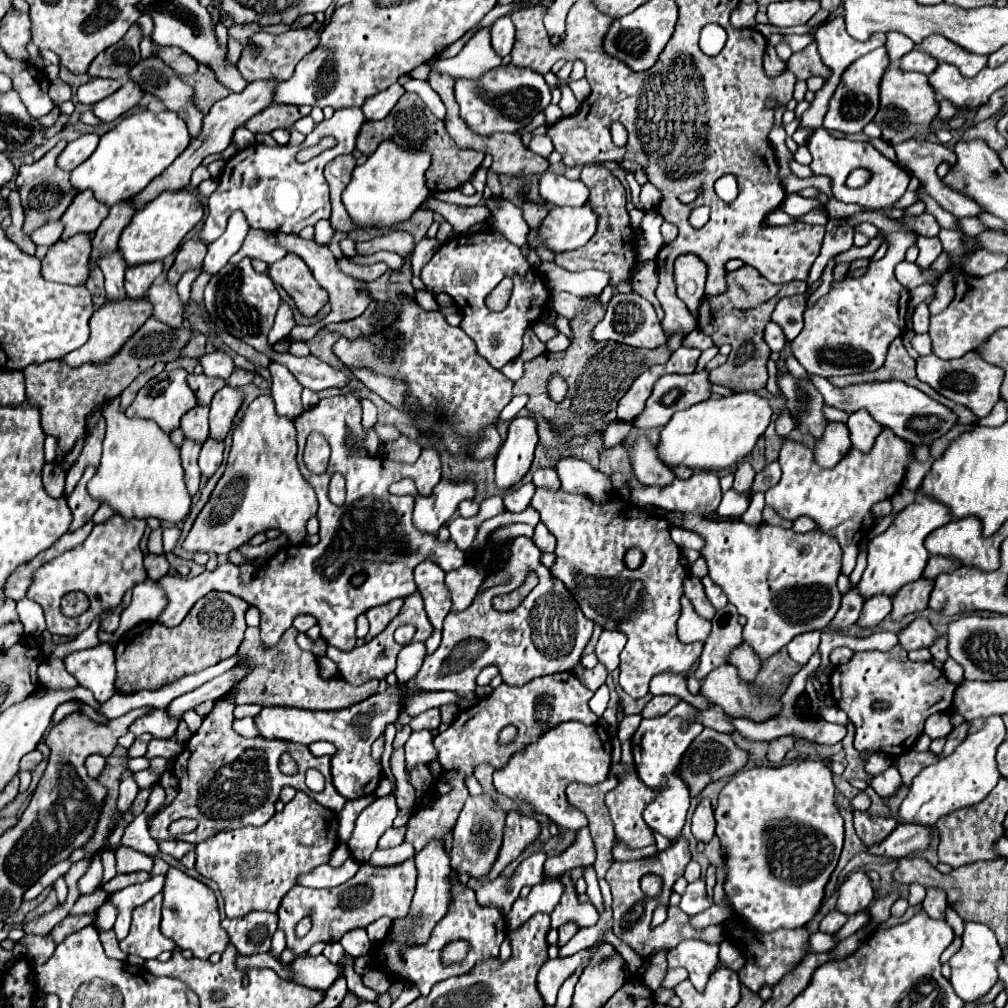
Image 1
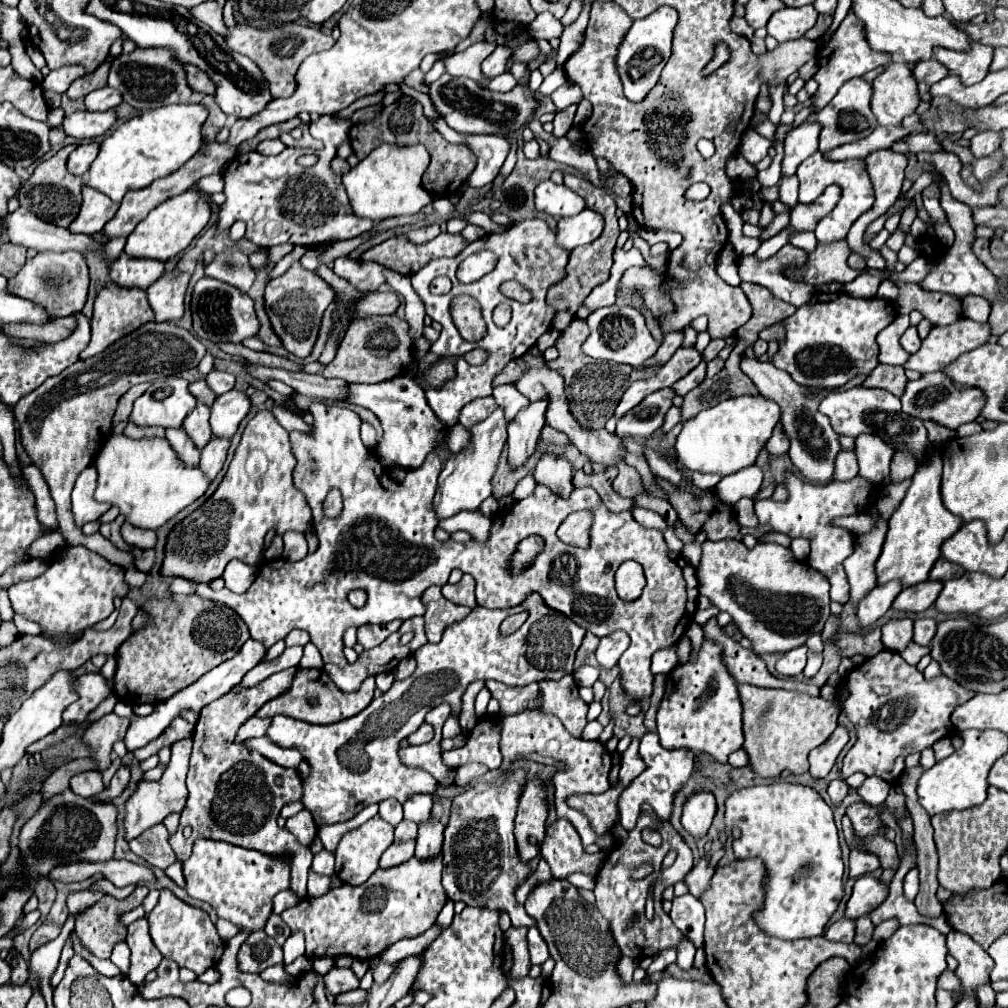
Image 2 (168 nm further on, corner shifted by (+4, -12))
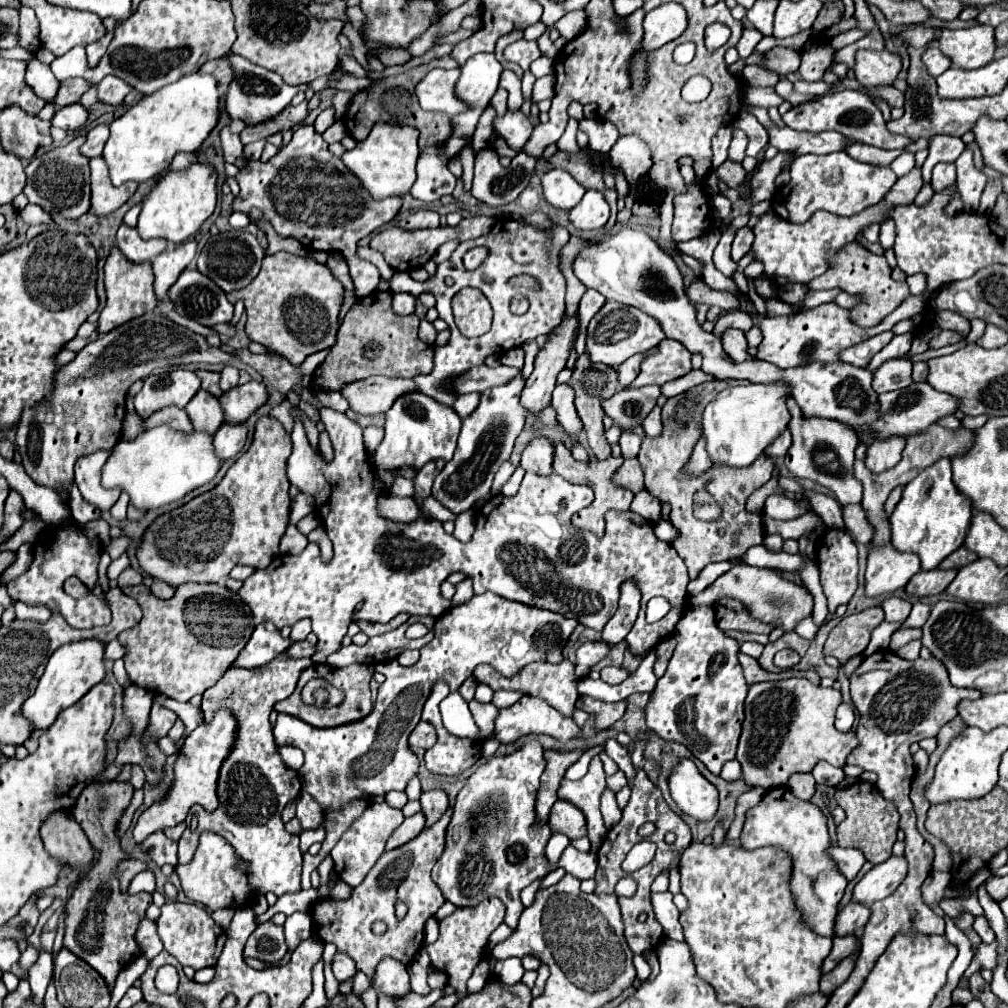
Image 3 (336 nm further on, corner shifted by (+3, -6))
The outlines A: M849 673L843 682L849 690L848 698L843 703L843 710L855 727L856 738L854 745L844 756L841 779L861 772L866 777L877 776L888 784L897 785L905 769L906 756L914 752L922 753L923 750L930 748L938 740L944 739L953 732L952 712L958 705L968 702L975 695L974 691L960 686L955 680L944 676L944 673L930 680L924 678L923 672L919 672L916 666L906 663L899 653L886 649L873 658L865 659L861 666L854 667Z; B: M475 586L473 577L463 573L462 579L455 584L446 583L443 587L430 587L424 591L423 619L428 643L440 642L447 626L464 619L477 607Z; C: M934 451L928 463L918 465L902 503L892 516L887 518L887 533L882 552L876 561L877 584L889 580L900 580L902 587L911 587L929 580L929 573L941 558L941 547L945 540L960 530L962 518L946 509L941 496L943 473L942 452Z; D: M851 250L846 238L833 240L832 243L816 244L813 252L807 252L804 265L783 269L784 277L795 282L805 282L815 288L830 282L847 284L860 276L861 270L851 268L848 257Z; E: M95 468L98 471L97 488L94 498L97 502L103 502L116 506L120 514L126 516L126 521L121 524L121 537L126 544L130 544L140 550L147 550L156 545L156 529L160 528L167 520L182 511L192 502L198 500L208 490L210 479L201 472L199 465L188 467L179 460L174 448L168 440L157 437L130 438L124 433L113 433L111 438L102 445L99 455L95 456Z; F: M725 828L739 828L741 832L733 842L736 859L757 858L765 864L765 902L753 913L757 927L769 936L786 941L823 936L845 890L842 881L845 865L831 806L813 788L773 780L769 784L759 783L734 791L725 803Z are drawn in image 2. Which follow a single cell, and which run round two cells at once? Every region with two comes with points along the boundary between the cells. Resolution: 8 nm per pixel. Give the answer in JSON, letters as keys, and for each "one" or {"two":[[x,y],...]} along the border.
{"A":"one","B":{"two":[[443,587],[440,591],[447,599],[470,609]]},"C":"one","D":"one","E":{"two":[[126,521],[137,527],[155,530]]},"F":"one"}

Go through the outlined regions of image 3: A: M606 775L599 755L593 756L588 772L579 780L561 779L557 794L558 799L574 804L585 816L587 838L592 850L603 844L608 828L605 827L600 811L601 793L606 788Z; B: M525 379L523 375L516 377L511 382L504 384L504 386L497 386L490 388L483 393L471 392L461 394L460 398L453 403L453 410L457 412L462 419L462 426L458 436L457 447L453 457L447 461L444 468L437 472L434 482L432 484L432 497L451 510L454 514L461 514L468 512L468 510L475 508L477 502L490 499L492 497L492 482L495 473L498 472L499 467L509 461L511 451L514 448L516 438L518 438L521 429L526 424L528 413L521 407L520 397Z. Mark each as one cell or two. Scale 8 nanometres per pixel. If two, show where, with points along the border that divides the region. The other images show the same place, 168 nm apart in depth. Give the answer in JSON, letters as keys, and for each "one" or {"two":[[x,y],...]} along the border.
{"A":"one","B":{"two":[[482,393],[476,408],[462,419]]}}

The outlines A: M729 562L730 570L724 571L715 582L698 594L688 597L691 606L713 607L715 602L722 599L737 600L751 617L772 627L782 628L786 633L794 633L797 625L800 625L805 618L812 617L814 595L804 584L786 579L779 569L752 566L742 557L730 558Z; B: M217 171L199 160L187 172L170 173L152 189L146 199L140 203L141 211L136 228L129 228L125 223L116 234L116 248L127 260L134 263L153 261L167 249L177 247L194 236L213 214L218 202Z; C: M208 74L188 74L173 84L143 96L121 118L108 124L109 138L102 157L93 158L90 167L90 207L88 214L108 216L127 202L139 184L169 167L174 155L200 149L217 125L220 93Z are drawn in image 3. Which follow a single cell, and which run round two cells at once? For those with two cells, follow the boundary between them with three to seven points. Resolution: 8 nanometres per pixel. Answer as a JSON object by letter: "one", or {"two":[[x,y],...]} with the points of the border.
{"A":"one","B":{"two":[[136,228],[138,235],[143,239],[161,238],[169,247]]},"C":{"two":[[102,157],[108,178],[114,185],[121,185],[130,180],[138,184]]}}

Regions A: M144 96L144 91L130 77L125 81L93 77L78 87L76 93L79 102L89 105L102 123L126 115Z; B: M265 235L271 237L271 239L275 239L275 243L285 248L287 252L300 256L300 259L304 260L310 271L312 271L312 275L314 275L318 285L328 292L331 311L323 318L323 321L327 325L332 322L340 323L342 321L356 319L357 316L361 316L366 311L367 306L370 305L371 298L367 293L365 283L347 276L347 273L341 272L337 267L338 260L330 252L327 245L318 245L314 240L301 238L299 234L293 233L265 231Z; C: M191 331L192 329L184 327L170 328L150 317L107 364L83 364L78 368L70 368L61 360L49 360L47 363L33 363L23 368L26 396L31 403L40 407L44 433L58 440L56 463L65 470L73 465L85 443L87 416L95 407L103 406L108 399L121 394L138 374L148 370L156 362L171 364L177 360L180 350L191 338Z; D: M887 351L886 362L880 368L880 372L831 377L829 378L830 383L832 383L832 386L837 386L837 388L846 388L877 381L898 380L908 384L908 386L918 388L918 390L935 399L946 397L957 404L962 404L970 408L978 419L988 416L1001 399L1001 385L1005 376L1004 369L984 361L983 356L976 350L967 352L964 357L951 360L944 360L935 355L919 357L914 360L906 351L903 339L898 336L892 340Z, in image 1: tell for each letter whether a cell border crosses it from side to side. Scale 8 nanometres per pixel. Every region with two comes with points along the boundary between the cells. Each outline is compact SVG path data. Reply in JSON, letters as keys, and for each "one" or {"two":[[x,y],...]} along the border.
{"A":{"two":[[123,81],[117,89],[91,107]]},"B":"one","C":"one","D":{"two":[[917,360],[916,376],[921,381],[927,383],[940,397]]}}

